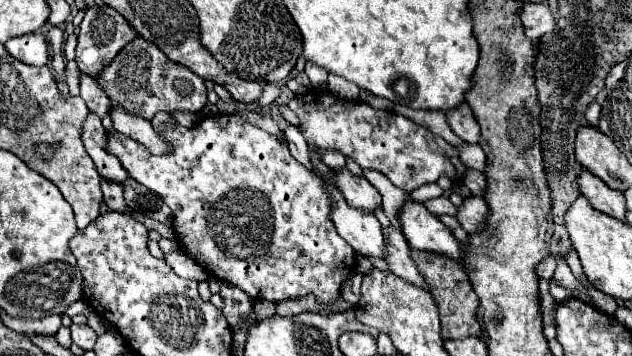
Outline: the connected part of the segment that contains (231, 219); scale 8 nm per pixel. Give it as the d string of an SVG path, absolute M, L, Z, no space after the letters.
M219 113L201 119L193 127L165 125L159 137L171 145L165 155L151 155L147 147L117 131L105 131L105 149L121 161L129 177L155 191L167 203L173 213L175 237L185 253L189 251L211 275L239 287L251 299L279 303L313 293L319 303L331 303L341 297L339 287L355 267L355 251L351 251L329 219L331 199L321 179L291 157L283 131L271 135L241 115Z

